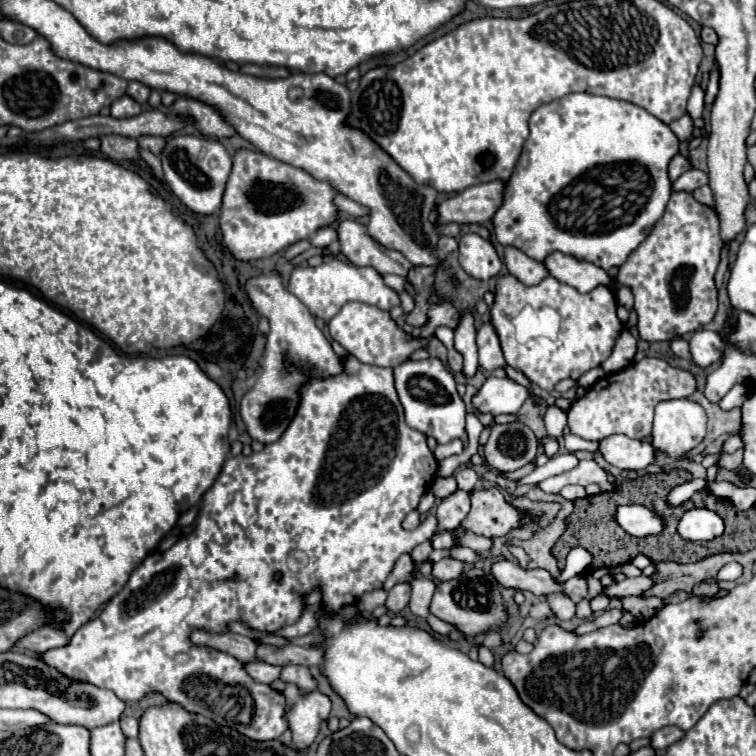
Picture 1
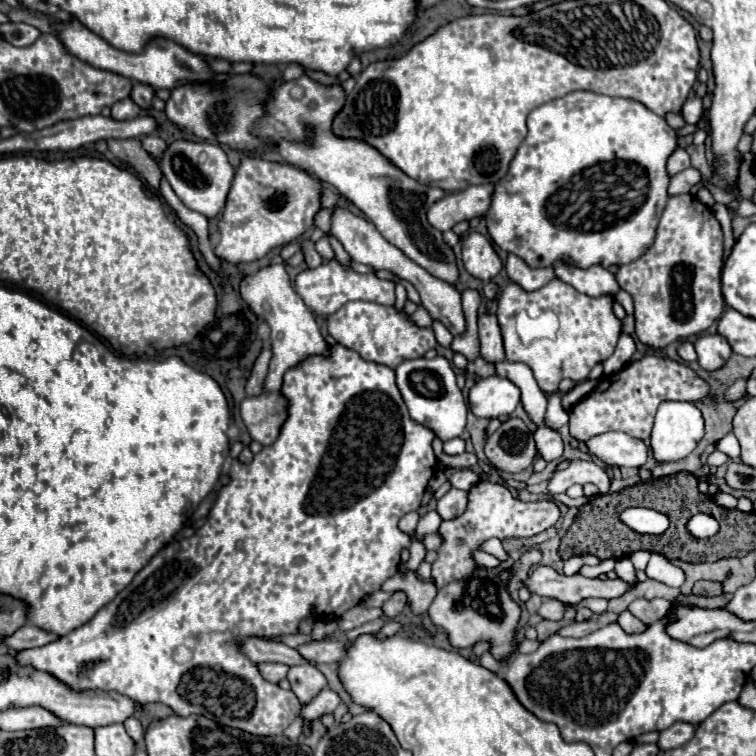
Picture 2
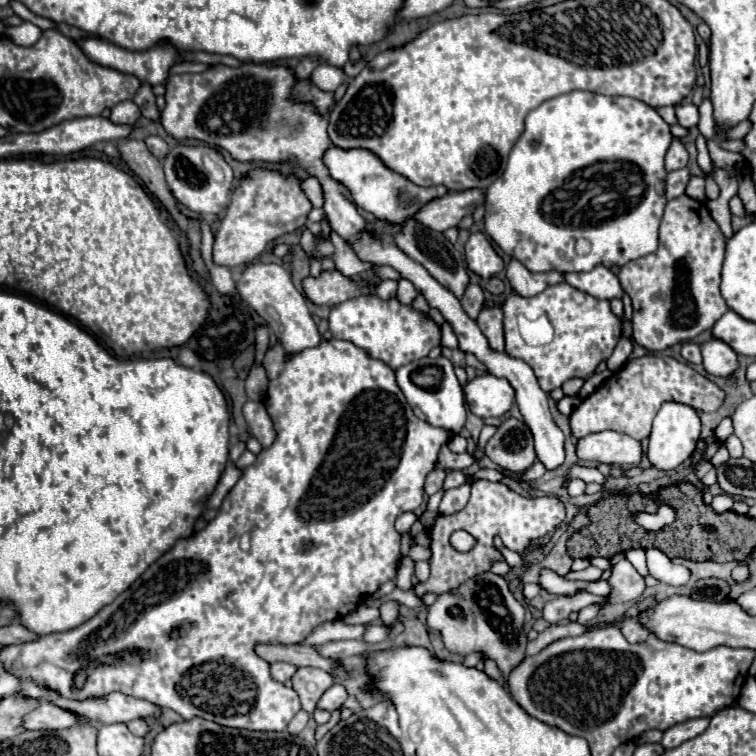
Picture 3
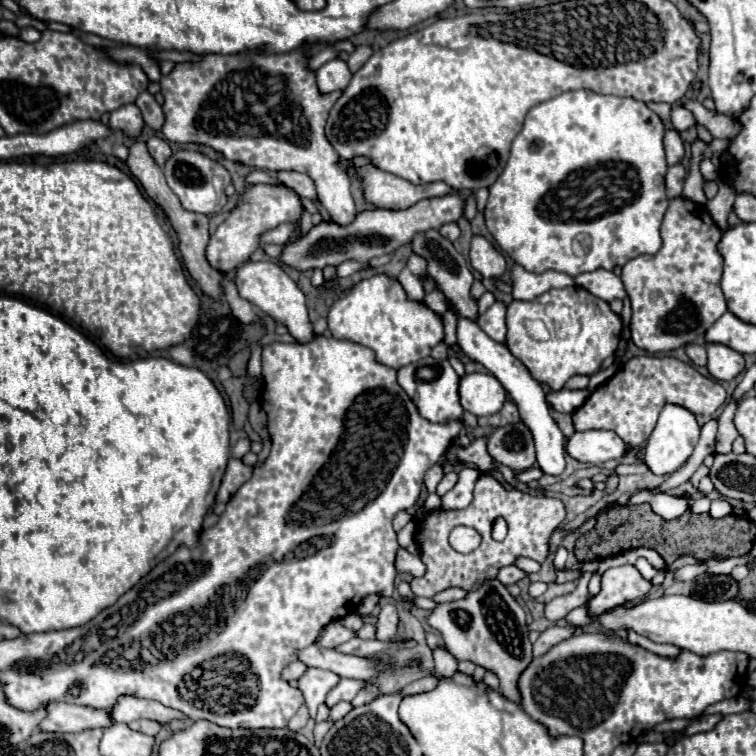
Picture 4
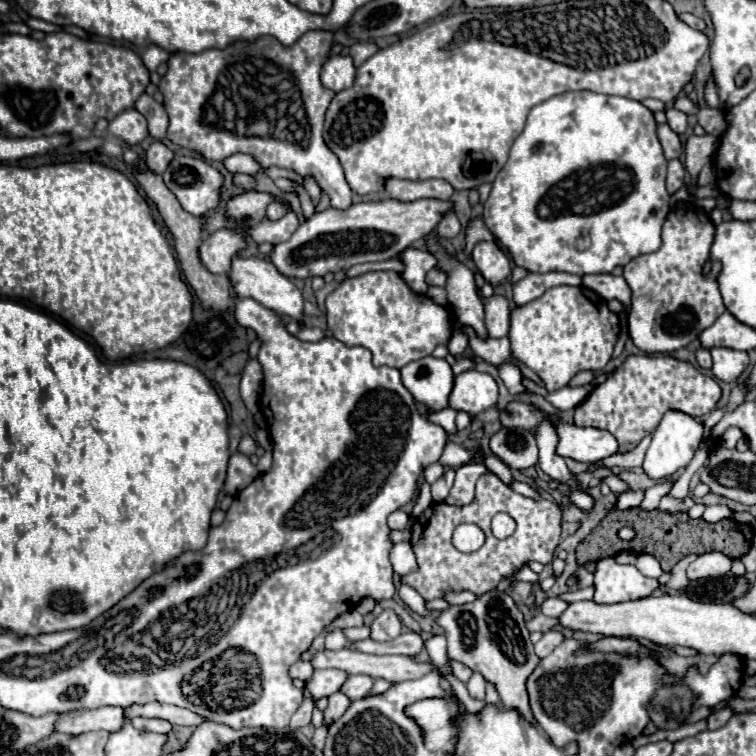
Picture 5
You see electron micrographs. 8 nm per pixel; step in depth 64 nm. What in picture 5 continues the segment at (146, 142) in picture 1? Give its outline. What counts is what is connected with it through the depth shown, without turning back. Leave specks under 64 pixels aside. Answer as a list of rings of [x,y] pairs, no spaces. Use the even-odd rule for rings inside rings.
[[[154,142],[148,150],[146,150],[146,164],[154,174],[162,174],[168,164],[174,160],[174,154],[170,148],[166,148],[162,142]]]

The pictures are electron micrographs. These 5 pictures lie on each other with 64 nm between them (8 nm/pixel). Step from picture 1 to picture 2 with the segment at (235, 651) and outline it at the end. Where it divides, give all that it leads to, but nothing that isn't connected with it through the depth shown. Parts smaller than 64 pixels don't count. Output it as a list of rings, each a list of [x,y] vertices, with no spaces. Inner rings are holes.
[[[248,638],[244,642],[244,654],[258,664],[260,662],[282,662],[288,666],[298,666],[298,664],[308,662],[296,648],[290,648],[274,640],[262,640],[262,638]]]

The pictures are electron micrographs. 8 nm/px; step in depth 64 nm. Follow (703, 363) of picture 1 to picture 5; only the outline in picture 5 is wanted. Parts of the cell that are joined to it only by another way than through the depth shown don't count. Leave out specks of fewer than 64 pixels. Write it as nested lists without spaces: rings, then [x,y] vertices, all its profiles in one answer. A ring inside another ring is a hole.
[[[714,348],[712,360],[712,374],[724,382],[736,382],[748,366],[748,354],[730,348]]]

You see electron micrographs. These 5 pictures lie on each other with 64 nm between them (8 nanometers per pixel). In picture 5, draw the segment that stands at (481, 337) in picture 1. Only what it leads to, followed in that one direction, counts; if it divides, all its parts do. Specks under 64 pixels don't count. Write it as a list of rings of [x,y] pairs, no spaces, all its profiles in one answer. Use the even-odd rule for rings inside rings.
[[[476,290],[482,304],[484,304],[484,312],[486,312],[486,328],[488,328],[488,334],[492,338],[502,338],[508,334],[510,330],[510,304],[504,296],[490,296],[490,298],[484,298],[482,296],[482,290]]]

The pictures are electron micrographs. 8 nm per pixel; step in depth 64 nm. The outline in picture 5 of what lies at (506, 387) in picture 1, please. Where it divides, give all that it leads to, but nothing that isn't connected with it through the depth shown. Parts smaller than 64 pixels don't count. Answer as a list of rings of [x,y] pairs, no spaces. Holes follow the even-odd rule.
[[[466,370],[454,378],[454,388],[448,396],[448,402],[456,410],[464,410],[470,416],[476,416],[492,408],[498,400],[498,386],[494,378],[486,372]]]

